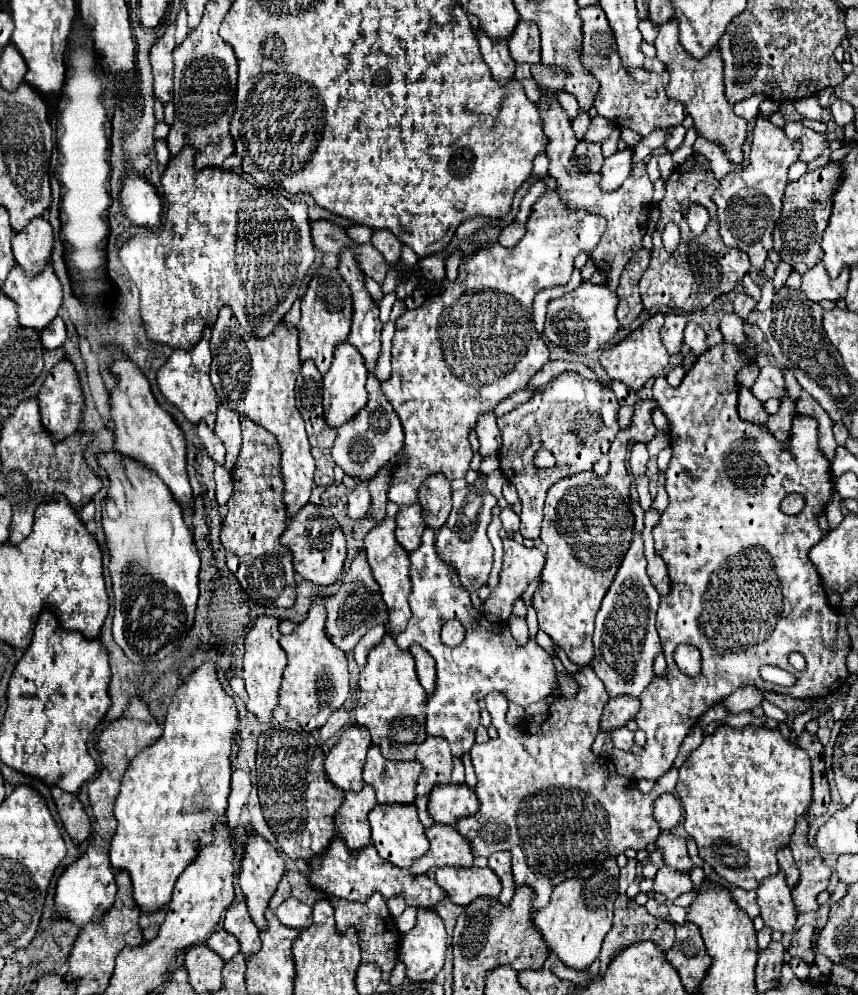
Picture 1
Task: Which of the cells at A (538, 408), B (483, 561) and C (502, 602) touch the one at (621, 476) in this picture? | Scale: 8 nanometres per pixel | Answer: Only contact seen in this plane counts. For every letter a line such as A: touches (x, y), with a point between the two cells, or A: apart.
A: touches (548, 490)
B: apart
C: touches (544, 562)

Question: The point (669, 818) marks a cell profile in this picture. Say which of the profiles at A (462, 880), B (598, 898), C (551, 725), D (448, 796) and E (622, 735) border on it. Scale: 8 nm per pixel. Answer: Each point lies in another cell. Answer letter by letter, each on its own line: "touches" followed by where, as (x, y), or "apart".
A: apart
B: apart
C: touches (652, 809)
D: apart
E: apart

